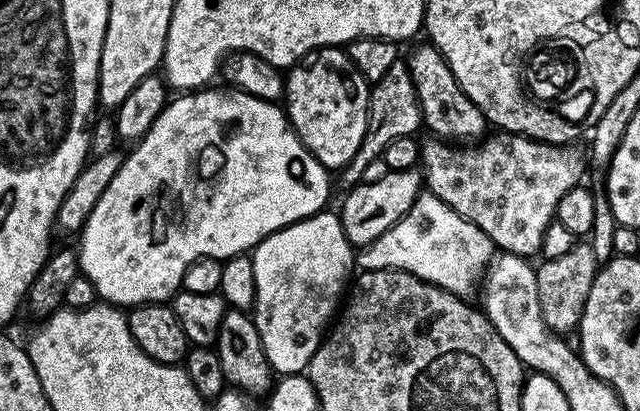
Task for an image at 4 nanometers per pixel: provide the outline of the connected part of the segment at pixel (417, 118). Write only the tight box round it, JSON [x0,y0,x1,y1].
[337,61,423,188]

